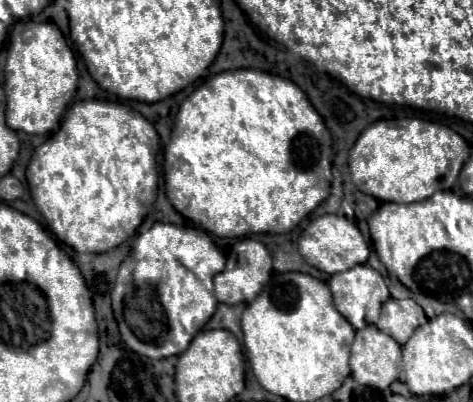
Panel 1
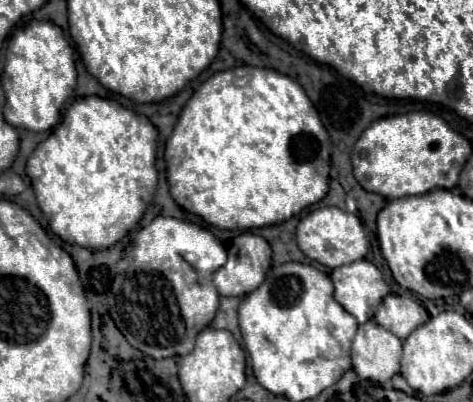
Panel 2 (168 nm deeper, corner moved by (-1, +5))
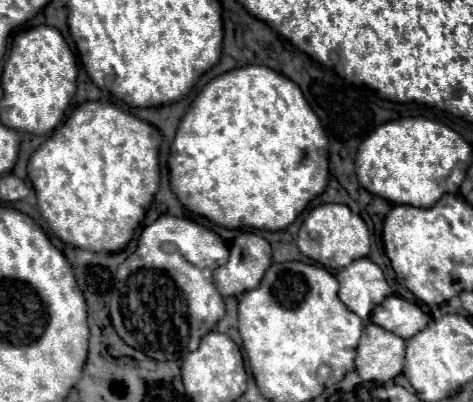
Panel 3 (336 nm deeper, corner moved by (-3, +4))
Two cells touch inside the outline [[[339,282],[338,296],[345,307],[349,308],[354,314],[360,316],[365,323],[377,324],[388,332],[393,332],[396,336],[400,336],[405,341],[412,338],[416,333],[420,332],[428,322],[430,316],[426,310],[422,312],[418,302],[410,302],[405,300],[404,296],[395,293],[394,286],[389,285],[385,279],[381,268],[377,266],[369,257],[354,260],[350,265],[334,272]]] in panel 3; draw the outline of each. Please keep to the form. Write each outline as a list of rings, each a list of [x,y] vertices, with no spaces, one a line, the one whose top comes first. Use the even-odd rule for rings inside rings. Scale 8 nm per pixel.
[[[369,257],[354,260],[350,265],[334,272],[339,282],[338,296],[345,307],[360,316],[368,325],[371,312],[377,304],[395,294],[394,286],[389,285],[381,268]]]
[[[395,293],[377,304],[371,312],[371,323],[377,324],[388,332],[393,332],[405,341],[420,332],[428,322],[430,316],[426,310],[422,312],[418,302],[405,300],[404,296]]]

